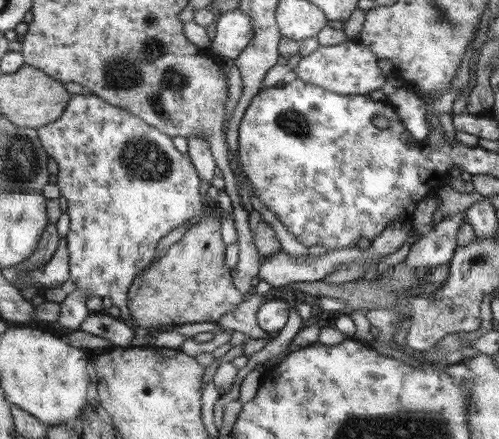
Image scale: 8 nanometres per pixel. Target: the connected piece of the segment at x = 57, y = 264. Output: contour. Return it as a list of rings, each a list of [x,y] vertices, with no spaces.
[[[66,238],[59,239],[59,248],[53,258],[40,270],[22,272],[20,280],[16,280],[16,288],[24,295],[41,294],[47,288],[61,288],[62,283],[71,279],[68,243]]]

